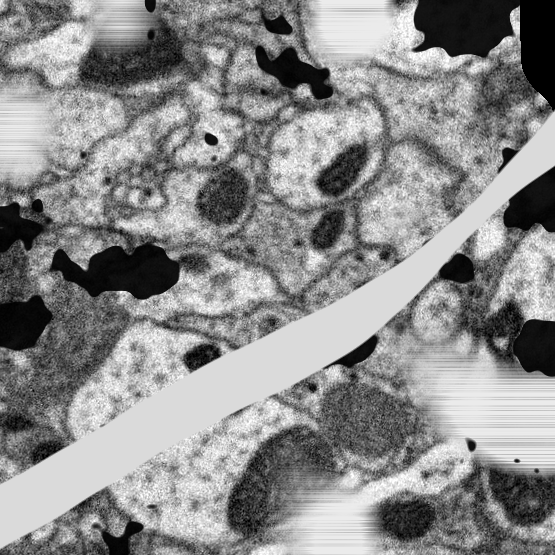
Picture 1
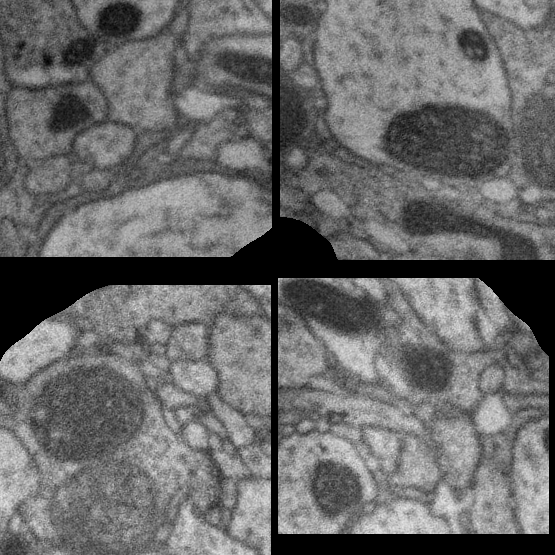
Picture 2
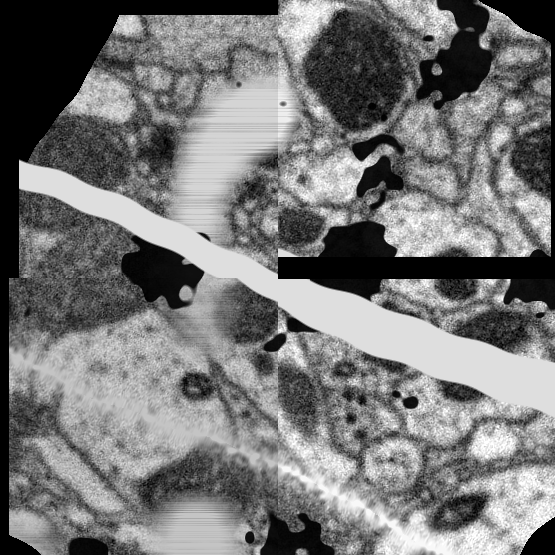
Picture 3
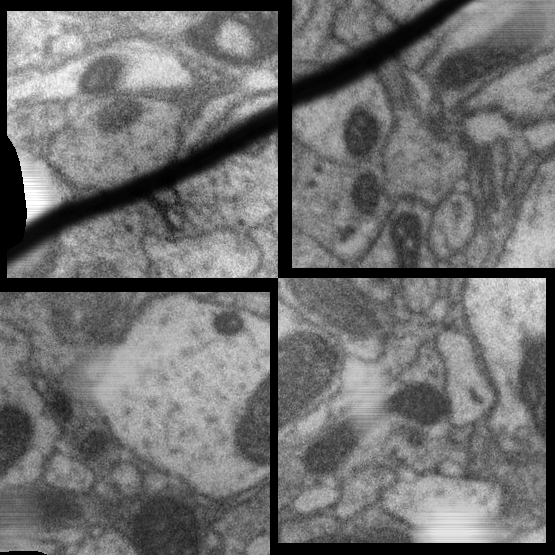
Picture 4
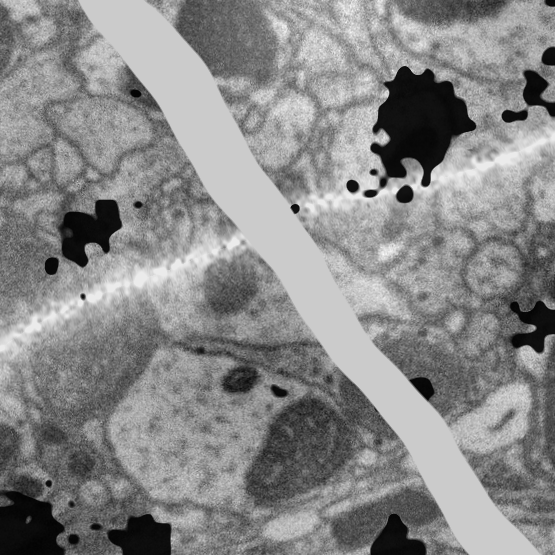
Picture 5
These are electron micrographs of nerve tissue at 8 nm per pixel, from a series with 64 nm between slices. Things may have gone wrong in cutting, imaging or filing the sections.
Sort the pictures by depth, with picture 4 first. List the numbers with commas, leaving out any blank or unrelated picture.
4, 2, 1, 5, 3

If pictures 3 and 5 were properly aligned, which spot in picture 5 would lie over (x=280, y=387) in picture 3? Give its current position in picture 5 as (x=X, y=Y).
(x=355, y=286)

